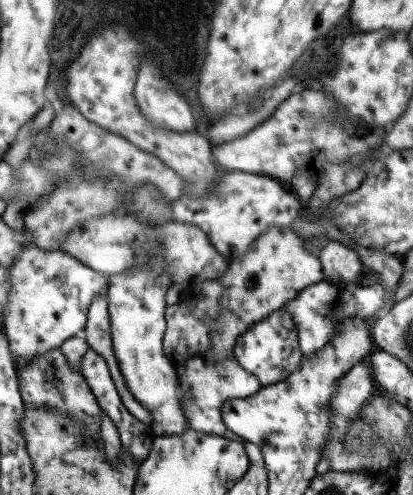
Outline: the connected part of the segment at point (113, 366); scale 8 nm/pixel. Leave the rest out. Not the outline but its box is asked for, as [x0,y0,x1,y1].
[82,296,152,425]

